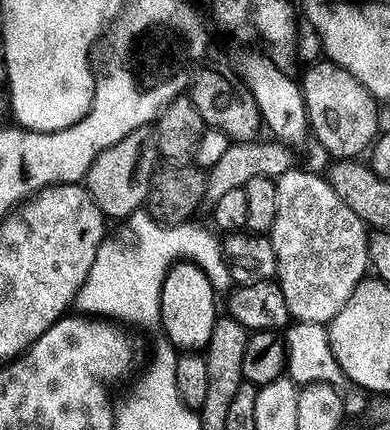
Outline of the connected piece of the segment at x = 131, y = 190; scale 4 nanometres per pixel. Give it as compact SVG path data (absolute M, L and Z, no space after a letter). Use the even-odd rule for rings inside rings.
M149 125L143 126L127 133L117 144L99 153L87 170L85 189L107 219L127 219L135 210L143 207L157 162L155 131Z

